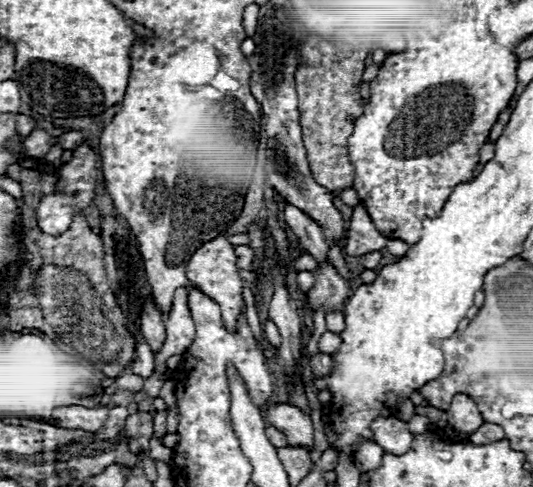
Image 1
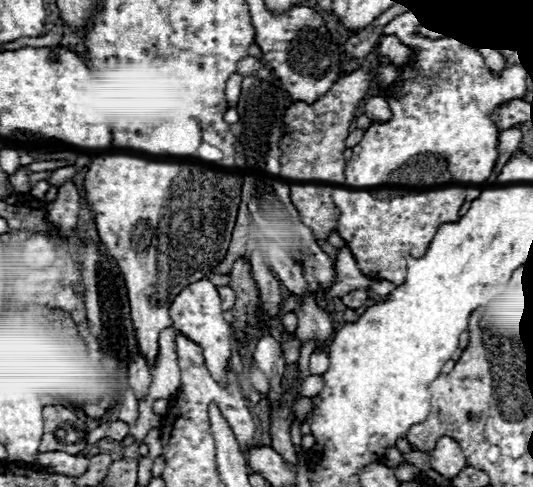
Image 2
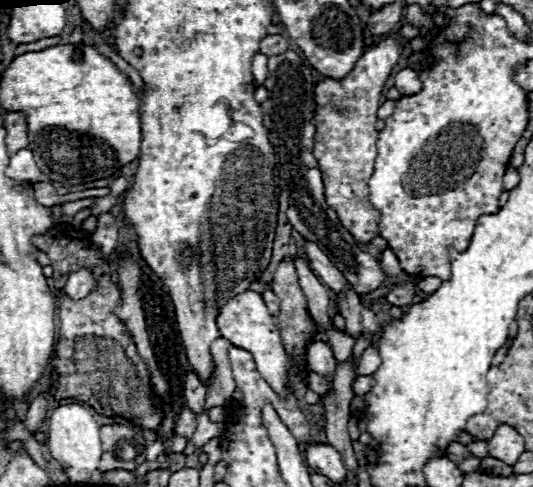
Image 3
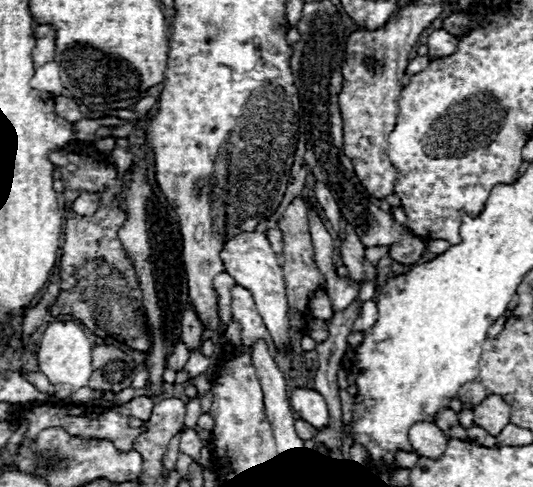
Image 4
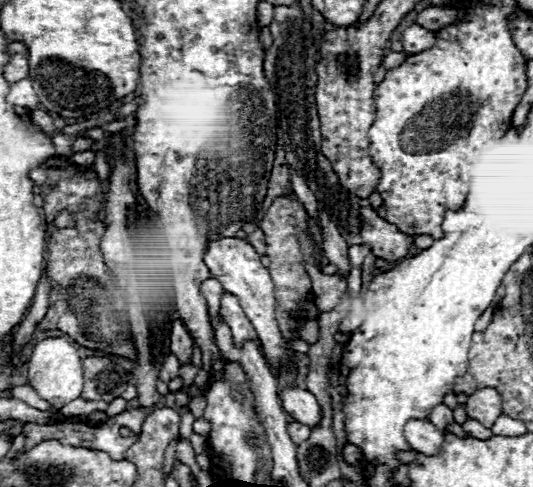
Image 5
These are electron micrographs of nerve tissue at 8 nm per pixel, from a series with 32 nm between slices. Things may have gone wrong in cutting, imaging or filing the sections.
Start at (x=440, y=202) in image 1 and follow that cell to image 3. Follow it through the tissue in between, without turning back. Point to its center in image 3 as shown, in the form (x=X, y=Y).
(x=440, y=161)

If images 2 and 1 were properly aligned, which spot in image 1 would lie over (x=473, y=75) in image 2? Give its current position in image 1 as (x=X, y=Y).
(x=489, y=8)

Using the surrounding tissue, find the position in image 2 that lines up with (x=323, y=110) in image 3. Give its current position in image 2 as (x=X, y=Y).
(x=292, y=133)

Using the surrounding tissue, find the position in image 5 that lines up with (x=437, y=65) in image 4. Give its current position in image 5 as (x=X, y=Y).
(x=411, y=60)

